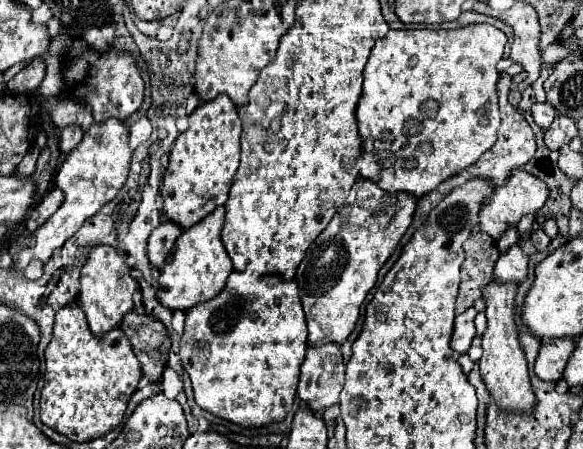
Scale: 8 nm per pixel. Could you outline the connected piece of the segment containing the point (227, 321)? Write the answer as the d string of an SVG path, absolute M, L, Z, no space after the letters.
M233 271L217 297L187 311L179 355L201 409L243 427L261 427L289 413L305 349L307 323L295 279L273 273L249 279Z

